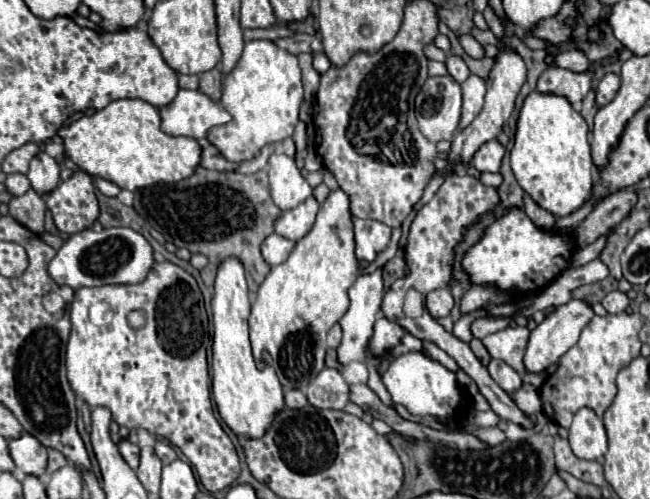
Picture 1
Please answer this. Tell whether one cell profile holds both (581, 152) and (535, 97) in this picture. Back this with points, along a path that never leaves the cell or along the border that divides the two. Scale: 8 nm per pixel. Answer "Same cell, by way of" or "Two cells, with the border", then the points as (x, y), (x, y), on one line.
Same cell, by way of (571, 141), (560, 127)

